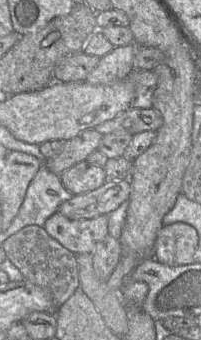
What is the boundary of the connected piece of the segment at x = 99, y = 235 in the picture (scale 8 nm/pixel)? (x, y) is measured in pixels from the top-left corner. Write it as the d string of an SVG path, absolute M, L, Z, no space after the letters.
M57 211L46 220L43 227L52 238L75 255L93 254L96 244L109 234L107 215L71 220Z

